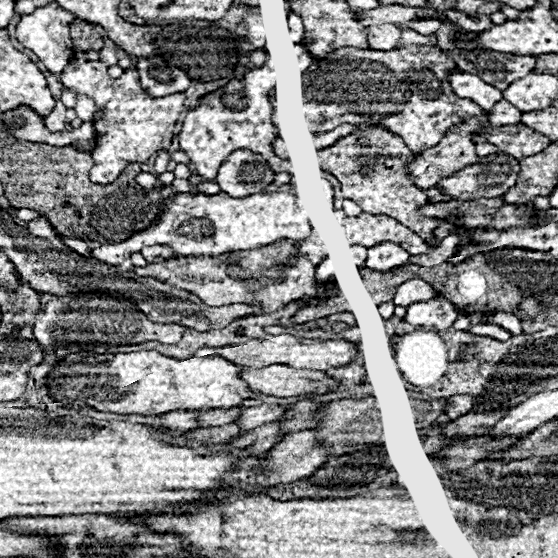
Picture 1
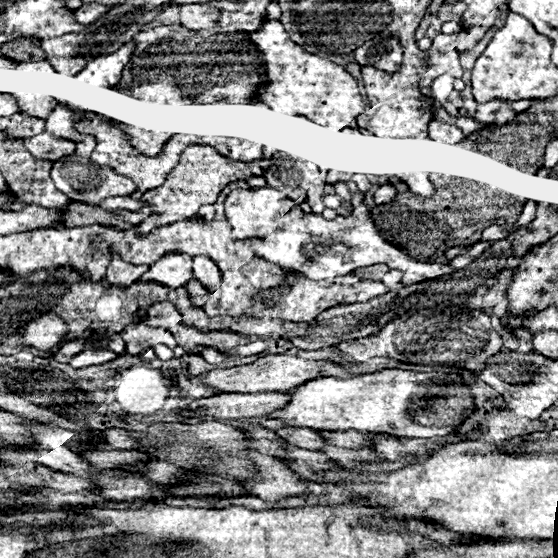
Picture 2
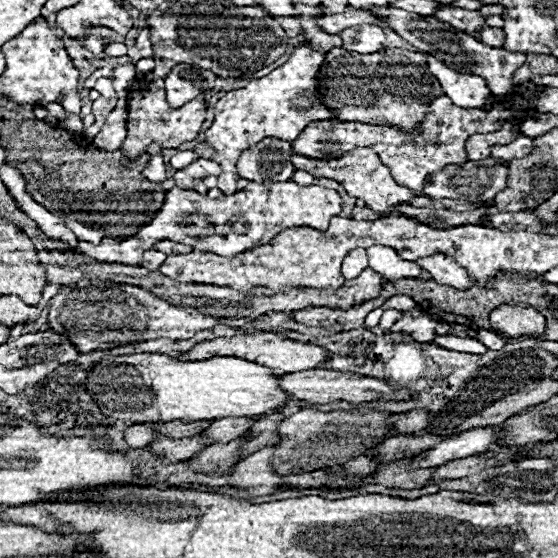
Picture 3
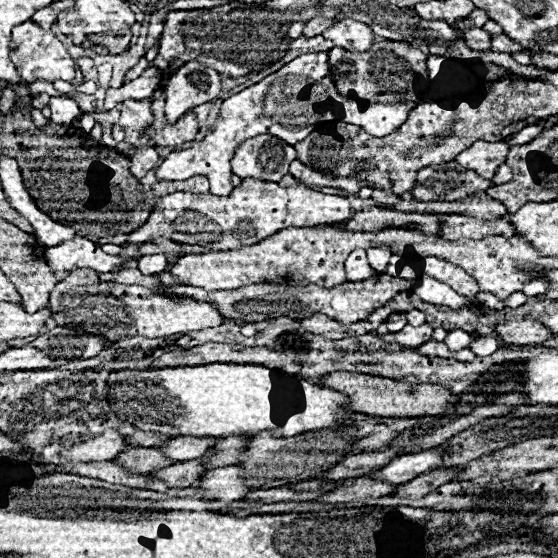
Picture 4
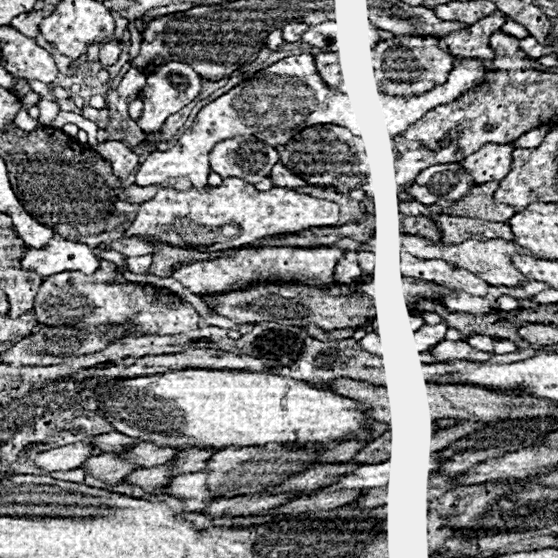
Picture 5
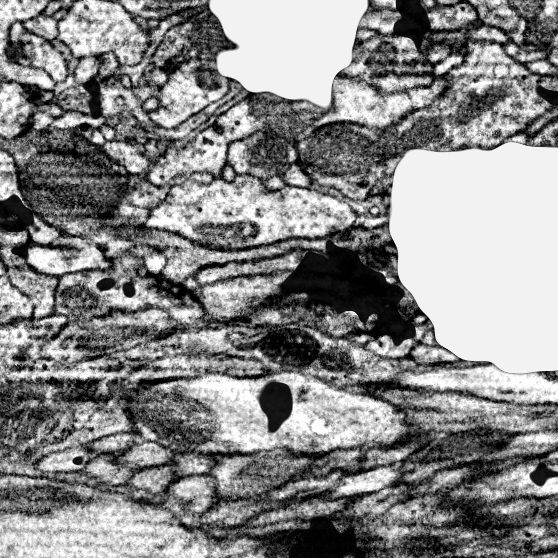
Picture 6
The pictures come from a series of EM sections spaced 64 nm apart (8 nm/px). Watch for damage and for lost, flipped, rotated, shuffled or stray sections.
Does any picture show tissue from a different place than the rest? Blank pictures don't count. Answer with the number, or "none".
none

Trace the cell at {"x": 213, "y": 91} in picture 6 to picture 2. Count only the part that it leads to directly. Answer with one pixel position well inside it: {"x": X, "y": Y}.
{"x": 385, "y": 54}

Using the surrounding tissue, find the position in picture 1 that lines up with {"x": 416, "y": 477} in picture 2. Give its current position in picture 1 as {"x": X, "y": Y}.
{"x": 134, "y": 458}

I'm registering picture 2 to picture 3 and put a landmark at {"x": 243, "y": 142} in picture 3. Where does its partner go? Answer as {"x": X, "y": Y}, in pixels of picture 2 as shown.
{"x": 325, "y": 119}

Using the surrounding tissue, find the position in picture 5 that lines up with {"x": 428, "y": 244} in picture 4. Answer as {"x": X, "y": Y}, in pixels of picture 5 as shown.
{"x": 436, "y": 243}

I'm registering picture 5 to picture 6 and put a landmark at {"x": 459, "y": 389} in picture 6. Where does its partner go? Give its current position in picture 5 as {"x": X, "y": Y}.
{"x": 482, "y": 387}

